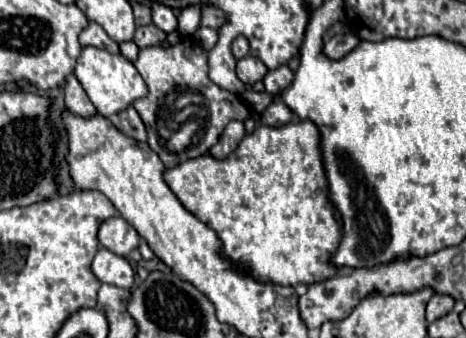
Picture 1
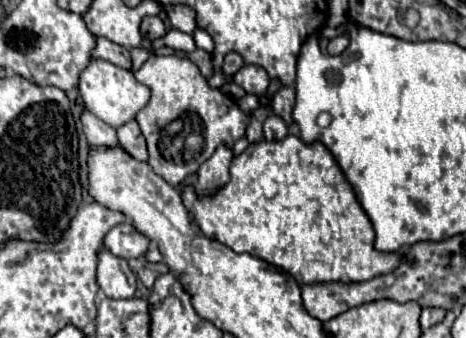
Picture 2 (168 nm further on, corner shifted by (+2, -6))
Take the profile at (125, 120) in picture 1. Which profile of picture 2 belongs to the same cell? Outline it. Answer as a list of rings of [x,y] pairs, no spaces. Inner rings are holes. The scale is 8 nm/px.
[[[130,120],[130,122],[122,124],[120,128],[116,128],[116,132],[118,132],[120,146],[130,156],[134,156],[136,160],[146,160],[148,158],[148,152],[146,152],[146,146],[144,146],[144,138],[142,138],[142,132],[140,132],[140,126],[138,126],[136,120]]]

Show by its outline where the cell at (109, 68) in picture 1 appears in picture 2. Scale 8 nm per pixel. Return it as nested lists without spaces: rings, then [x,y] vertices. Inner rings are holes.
[[[92,58],[90,64],[80,72],[78,88],[86,108],[112,128],[118,128],[132,120],[138,114],[138,110],[142,110],[150,100],[150,90],[144,84],[140,84],[130,70],[98,58]]]

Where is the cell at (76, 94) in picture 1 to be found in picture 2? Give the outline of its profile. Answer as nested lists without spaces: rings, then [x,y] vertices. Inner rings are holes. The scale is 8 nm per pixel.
[[[82,110],[80,122],[82,122],[82,130],[84,130],[90,144],[94,144],[94,146],[118,146],[116,130],[112,126],[108,126],[106,122],[102,122],[100,118],[96,118],[92,112]]]

